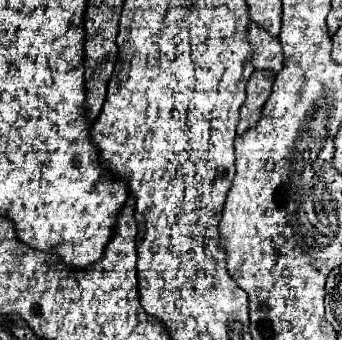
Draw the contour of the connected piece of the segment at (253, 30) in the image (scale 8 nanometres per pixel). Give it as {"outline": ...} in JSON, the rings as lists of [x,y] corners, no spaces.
{"outline":[[[258,24],[248,26],[248,42],[252,48],[252,66],[254,70],[270,70],[278,74],[282,70],[282,48],[280,40],[270,36],[264,28],[258,28]]]}

